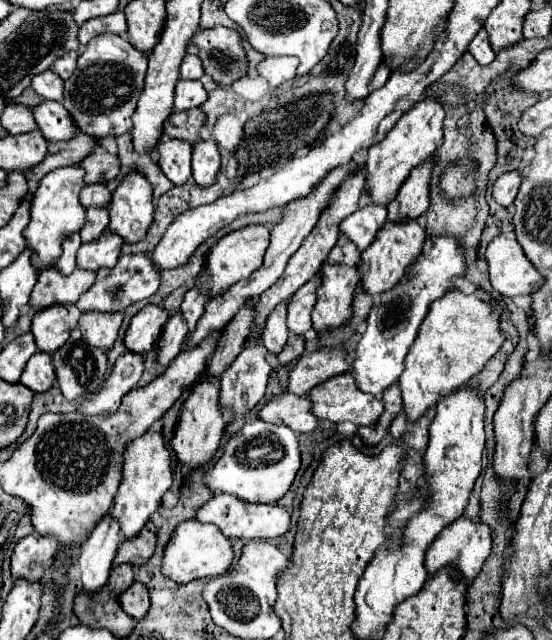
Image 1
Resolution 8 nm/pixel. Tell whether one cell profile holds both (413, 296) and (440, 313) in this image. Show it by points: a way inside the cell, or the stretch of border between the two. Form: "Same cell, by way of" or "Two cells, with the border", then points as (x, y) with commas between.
Two cells, with the border (422, 325), (434, 301), (437, 301), (440, 297), (445, 297), (447, 294)

